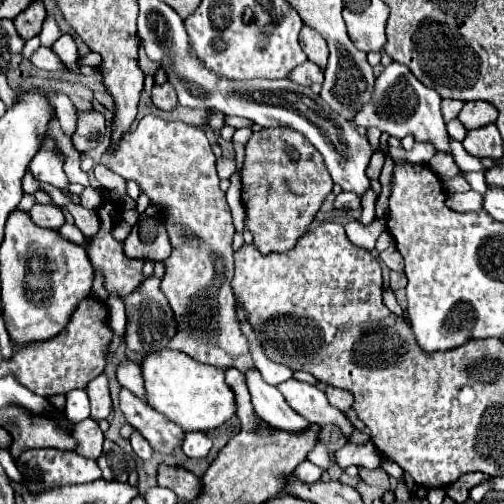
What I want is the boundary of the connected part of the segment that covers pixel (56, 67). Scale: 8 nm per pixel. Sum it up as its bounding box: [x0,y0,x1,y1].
[31,47,67,73]

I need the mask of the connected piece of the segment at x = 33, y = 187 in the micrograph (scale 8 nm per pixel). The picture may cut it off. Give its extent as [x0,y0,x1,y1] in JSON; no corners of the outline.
[23,171,43,193]

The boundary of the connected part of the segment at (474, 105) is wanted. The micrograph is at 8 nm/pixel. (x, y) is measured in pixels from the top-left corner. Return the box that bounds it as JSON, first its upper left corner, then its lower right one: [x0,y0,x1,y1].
[459,101,497,129]

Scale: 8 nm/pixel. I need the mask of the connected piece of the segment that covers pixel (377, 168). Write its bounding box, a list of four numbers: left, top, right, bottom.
[367,149,385,179]

